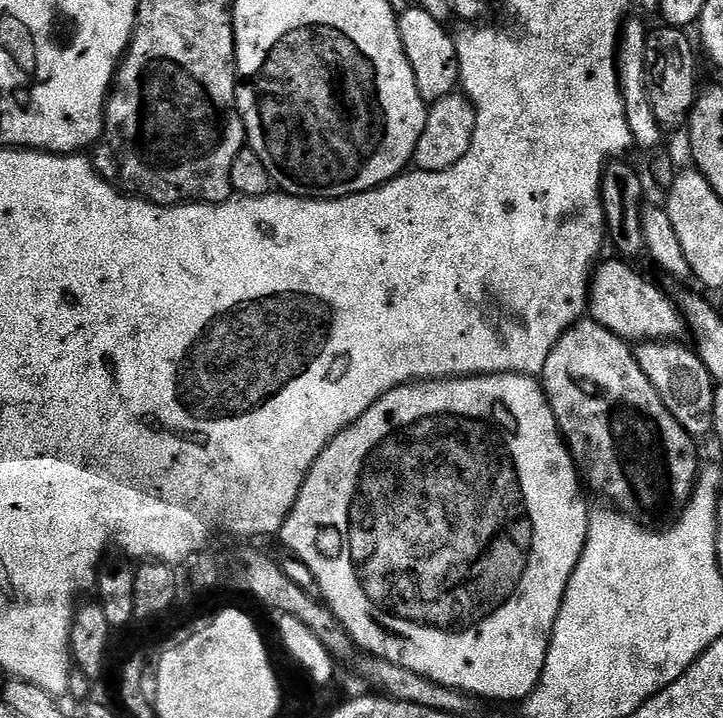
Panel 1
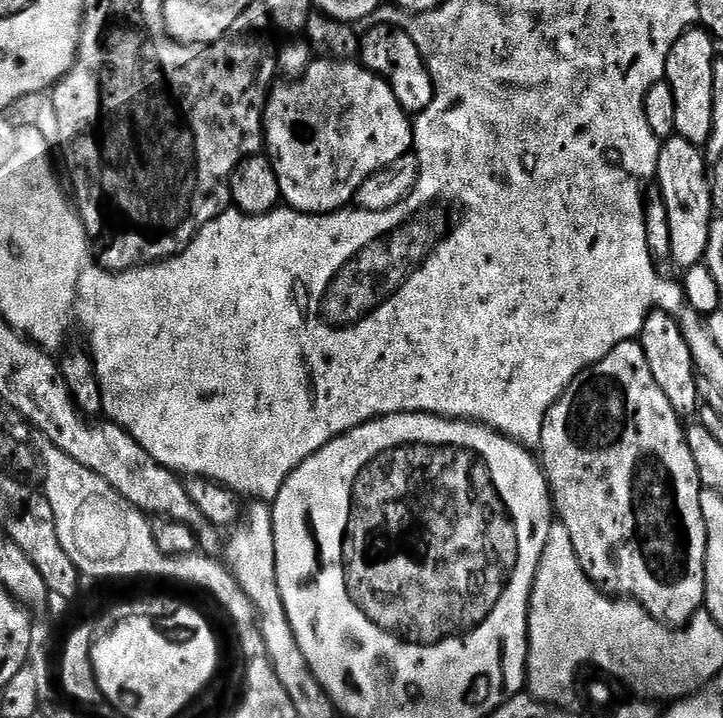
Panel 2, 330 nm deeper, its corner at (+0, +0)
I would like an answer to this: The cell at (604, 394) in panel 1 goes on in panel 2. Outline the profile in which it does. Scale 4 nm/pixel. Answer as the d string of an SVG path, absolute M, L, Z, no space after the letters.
M639 339L627 340L602 362L590 366L582 374L570 382L568 389L561 394L558 402L546 414L542 422L542 438L538 449L539 459L542 461L544 477L548 480L548 490L552 493L552 507L559 523L566 526L570 533L570 542L574 542L574 554L582 566L582 570L592 579L599 591L613 598L627 598L641 604L655 620L667 624L673 630L683 629L692 619L694 613L704 608L704 591L706 590L706 522L702 518L702 502L700 501L700 479L698 466L694 466L694 457L690 455L690 446L686 446L684 437L685 425L682 417L670 406L666 394L654 382L654 374L646 362L646 353L642 351Z

